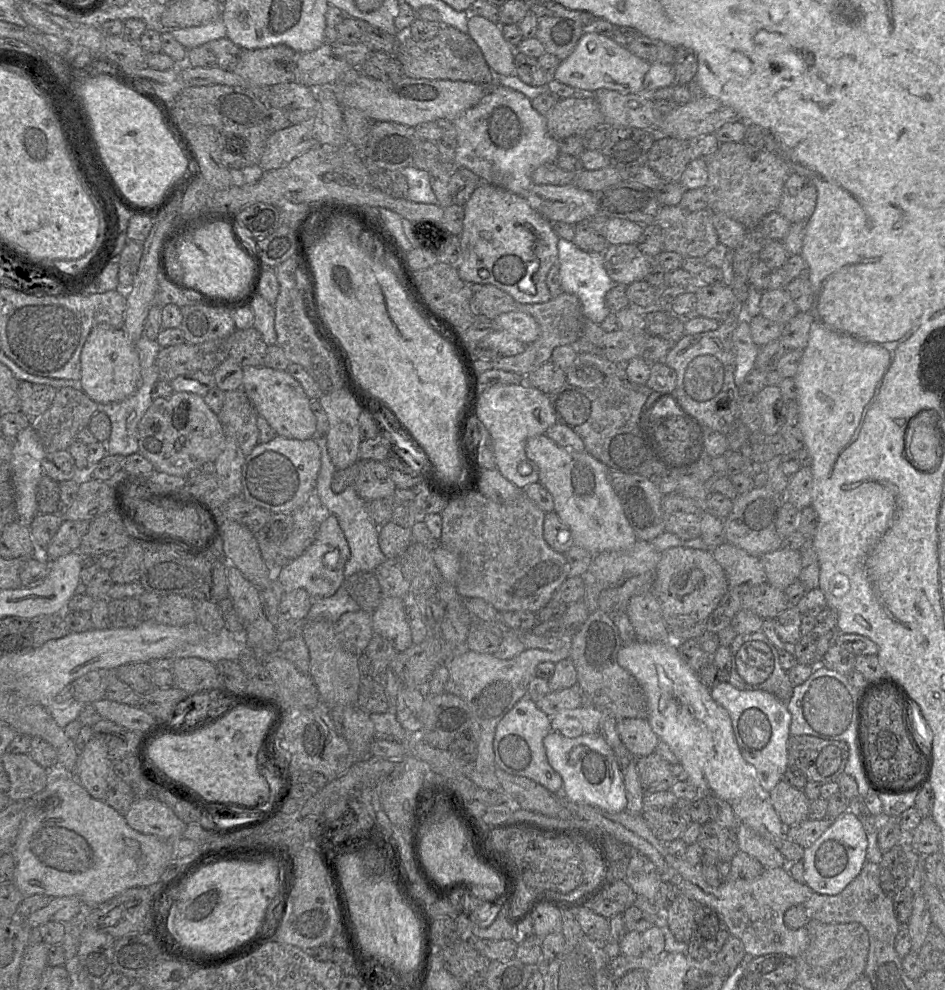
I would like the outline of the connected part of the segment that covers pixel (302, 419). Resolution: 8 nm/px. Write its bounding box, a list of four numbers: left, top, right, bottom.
[241,366,316,440]

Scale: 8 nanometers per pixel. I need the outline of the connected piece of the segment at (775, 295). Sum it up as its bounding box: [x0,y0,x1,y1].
[761,289,798,326]

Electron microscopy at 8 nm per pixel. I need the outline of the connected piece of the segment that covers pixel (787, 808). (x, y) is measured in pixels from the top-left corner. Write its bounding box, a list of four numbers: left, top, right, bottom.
[768,780,810,827]

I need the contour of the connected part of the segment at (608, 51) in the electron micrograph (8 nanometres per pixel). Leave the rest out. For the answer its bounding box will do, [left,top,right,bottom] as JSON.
[554,28,649,93]

